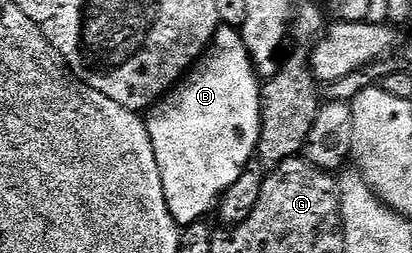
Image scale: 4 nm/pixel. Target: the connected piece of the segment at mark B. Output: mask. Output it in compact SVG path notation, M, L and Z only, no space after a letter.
M222 24L189 73L148 111L147 125L151 144L155 148L155 160L159 164L159 176L163 180L167 208L178 227L202 221L205 213L208 210L210 213L221 201L227 188L239 180L245 166L254 157L261 135L261 87L240 29Z

